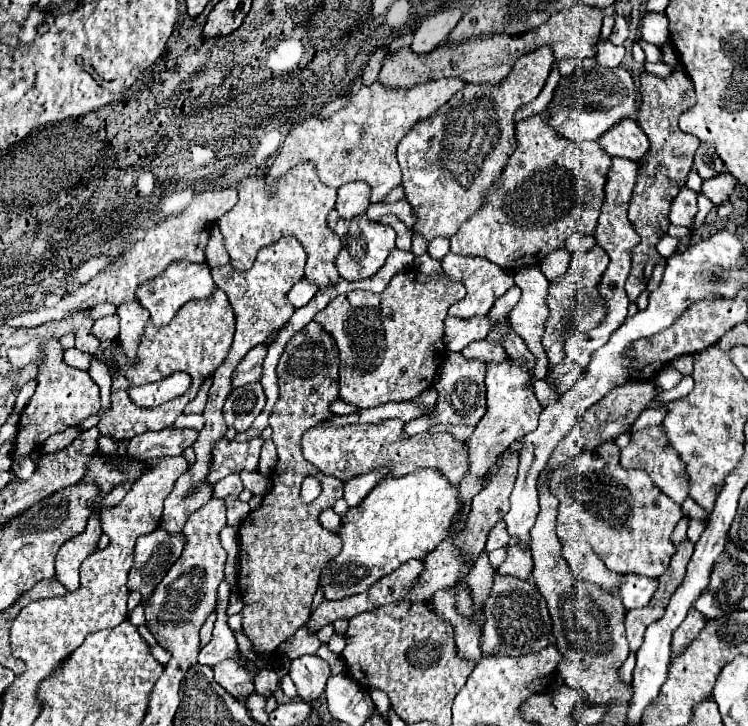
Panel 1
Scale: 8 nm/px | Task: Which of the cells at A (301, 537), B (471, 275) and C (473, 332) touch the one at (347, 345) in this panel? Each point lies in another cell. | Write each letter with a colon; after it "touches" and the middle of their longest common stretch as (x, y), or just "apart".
A: touches (338, 352)
B: touches (463, 286)
C: touches (443, 335)

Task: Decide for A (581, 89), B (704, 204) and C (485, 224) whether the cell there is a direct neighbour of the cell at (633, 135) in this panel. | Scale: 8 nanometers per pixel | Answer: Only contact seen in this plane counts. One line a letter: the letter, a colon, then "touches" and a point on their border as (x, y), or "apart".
A: touches (615, 125)
B: apart
C: touches (603, 149)

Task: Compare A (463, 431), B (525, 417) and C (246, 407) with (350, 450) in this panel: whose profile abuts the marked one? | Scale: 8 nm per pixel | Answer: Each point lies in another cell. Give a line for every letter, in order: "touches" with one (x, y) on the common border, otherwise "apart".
A: touches (449, 432)
B: touches (469, 463)
C: apart

